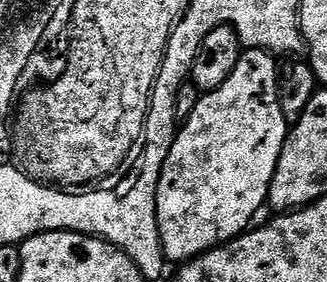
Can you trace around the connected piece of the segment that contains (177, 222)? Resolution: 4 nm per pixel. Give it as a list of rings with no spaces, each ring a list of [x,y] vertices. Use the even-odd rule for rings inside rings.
[[[246,49],[242,53],[239,64],[235,64],[235,72],[219,88],[202,93],[198,97],[195,108],[191,116],[180,123],[179,129],[173,135],[173,143],[167,152],[167,160],[161,169],[161,175],[157,181],[157,223],[159,224],[159,236],[161,237],[161,247],[165,253],[166,259],[170,263],[184,264],[190,258],[197,258],[200,254],[205,254],[208,250],[214,250],[223,242],[229,242],[230,239],[237,237],[250,229],[253,217],[257,214],[257,209],[266,205],[269,196],[269,185],[275,176],[275,168],[279,164],[279,156],[283,152],[285,137],[289,134],[290,123],[286,122],[281,111],[281,95],[279,93],[279,66],[277,70],[278,59],[270,51]]]

